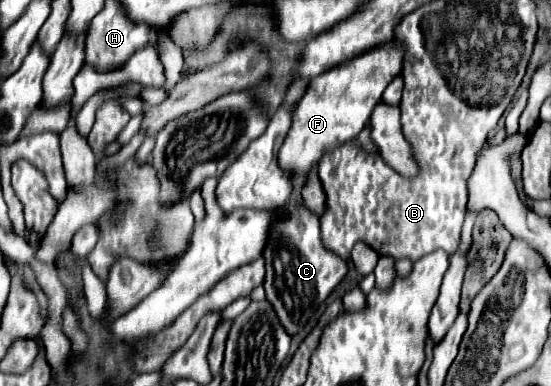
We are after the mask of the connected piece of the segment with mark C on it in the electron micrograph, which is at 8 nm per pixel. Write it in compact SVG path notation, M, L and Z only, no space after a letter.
M287 206L287 218L279 222L279 226L275 226L271 242L267 244L263 256L267 262L267 276L263 284L267 300L271 302L279 322L291 336L299 332L301 320L313 316L313 312L325 302L325 298L349 272L347 260L325 248L319 216L309 212L305 206Z

